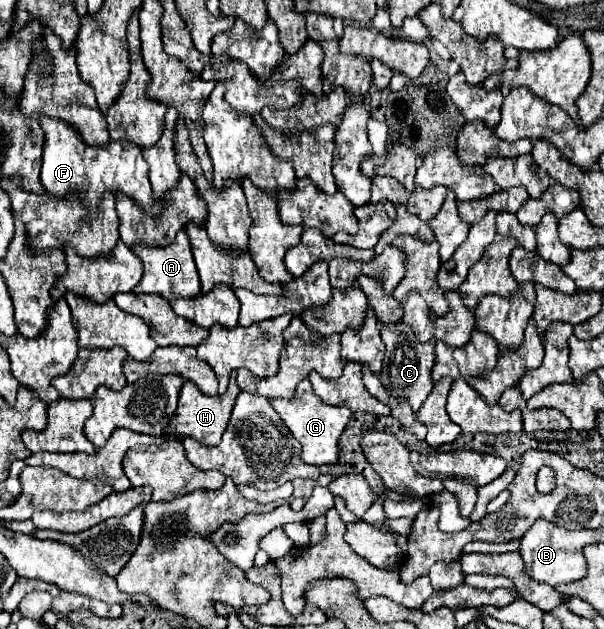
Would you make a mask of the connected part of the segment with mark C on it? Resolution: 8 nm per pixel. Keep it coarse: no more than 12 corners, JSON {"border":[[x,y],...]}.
{"border":[[382,325],[380,381],[412,411],[432,391],[434,341]]}

